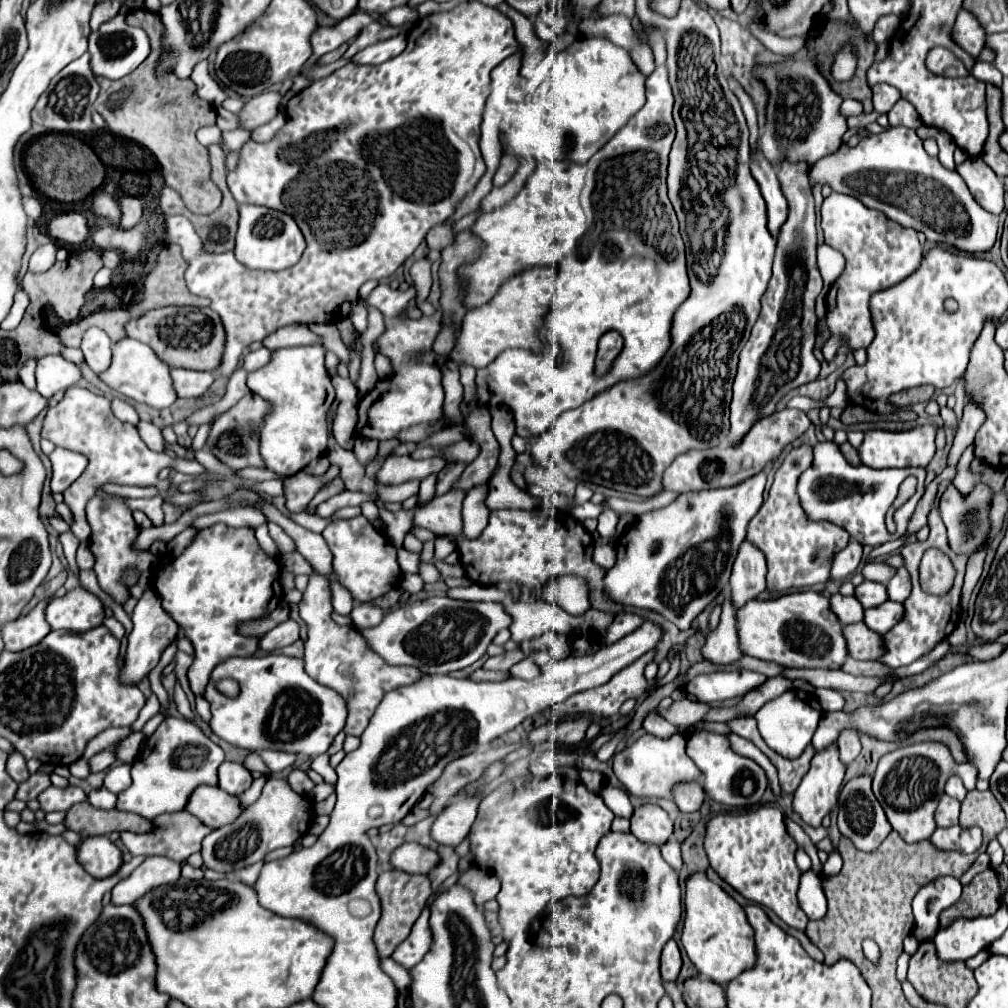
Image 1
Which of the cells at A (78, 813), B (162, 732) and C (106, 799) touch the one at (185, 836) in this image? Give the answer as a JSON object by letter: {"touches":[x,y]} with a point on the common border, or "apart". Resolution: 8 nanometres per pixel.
{"A":{"touches":[140,833]},"B":{"touches":[169,813]},"C":"apart"}

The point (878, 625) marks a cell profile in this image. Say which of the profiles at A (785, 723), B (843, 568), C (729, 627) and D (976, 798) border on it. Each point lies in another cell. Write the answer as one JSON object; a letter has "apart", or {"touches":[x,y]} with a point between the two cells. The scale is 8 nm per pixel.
{"A":"apart","B":"apart","C":"apart","D":"apart"}

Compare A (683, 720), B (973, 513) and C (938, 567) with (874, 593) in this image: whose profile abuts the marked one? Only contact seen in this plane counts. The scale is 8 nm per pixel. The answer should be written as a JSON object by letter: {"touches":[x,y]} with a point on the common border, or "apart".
{"A":"apart","B":"apart","C":"apart"}

